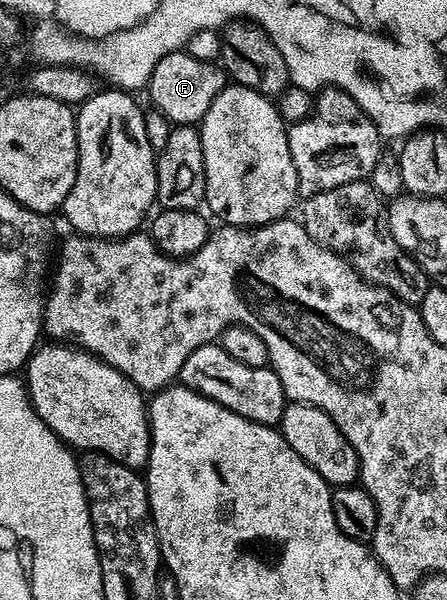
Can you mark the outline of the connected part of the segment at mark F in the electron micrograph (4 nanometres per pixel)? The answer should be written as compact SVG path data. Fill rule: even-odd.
M181 49L171 51L166 57L162 57L162 61L158 61L158 65L154 65L154 73L148 76L146 91L152 98L151 106L161 111L169 123L196 125L225 85L225 72L216 63L198 61L187 50Z

